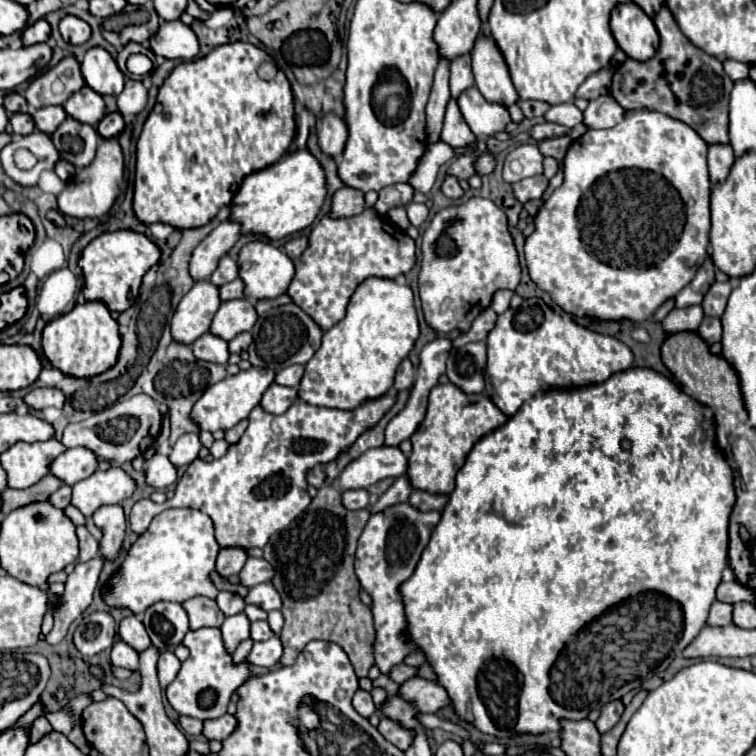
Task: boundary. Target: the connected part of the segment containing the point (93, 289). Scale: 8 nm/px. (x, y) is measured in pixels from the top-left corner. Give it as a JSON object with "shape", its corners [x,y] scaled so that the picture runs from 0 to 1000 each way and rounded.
{"shape":[[[149,306],[149,308],[136,308],[126,313],[107,335],[104,353],[110,356],[112,366],[112,380],[110,390],[115,398],[136,398],[147,411],[165,411],[171,409],[187,380],[189,364],[202,353],[213,340],[210,327],[192,311],[179,308],[179,306]]]}

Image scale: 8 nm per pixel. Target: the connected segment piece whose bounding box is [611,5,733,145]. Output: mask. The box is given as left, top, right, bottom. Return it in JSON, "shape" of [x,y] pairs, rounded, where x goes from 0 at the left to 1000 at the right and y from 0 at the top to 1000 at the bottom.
{"shape":[[[877,7],[864,22],[872,41],[874,60],[858,81],[829,78],[811,97],[808,126],[824,144],[861,144],[880,149],[896,160],[909,163],[927,179],[935,192],[962,192],[962,163],[964,163],[964,123],[970,107],[959,99],[956,83],[925,62],[919,62],[896,36],[888,15]]]}

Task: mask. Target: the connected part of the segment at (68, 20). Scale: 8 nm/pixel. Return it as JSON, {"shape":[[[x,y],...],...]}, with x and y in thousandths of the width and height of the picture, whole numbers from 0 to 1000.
{"shape":[[[86,20],[78,30],[78,41],[81,41],[83,52],[97,60],[107,60],[120,49],[118,30],[112,30],[110,25],[104,25],[99,20]]]}

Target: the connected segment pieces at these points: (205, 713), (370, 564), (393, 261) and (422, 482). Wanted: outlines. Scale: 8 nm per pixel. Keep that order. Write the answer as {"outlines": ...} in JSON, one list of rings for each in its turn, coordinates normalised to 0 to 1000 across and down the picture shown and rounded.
{"outlines":[[[[261,832],[250,835],[242,845],[242,853],[253,858],[253,866],[247,874],[242,874],[239,888],[234,890],[231,901],[221,909],[218,919],[224,933],[237,943],[258,951],[287,951],[300,943],[303,922],[311,917],[311,911],[332,893],[329,880],[308,880],[306,866],[298,864],[292,835],[290,832]]],[[[528,665],[504,679],[493,679],[475,710],[475,724],[470,734],[470,758],[480,779],[493,792],[493,816],[496,816],[493,866],[496,866],[496,880],[504,885],[504,890],[512,890],[520,880],[533,877],[536,866],[549,861],[549,856],[530,843],[530,835],[536,832],[538,824],[536,824],[530,787],[525,779],[533,769],[538,769],[546,761],[549,747],[562,721],[567,718],[570,702],[581,692],[581,687],[583,687],[581,676],[557,679],[546,673],[541,665]]],[[[493,274],[456,290],[430,284],[411,303],[409,324],[398,340],[388,345],[388,351],[390,366],[380,388],[390,403],[396,403],[427,438],[433,438],[456,419],[456,406],[464,390],[485,366],[528,369],[544,358],[549,351],[549,319],[512,287],[501,287]]],[[[599,507],[578,509],[570,515],[565,549],[560,554],[562,565],[554,565],[544,575],[546,597],[541,602],[538,631],[546,647],[557,647],[573,655],[594,655],[602,644],[602,628],[612,618],[628,583],[639,575],[655,570],[671,557],[671,549],[655,538],[647,522],[618,522]]]]}

